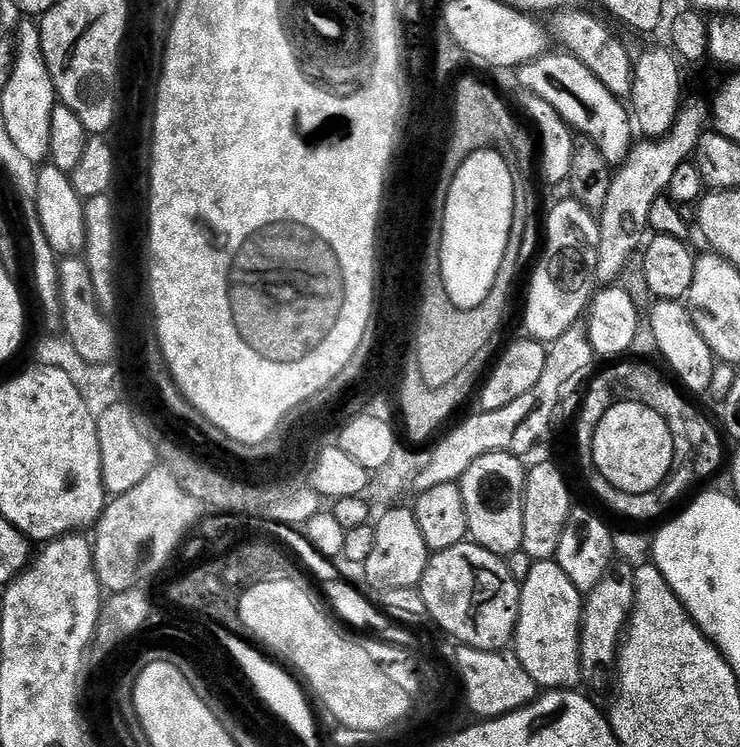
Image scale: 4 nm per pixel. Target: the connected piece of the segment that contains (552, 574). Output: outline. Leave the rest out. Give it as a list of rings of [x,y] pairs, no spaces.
[[[555,559],[537,560],[531,565],[520,585],[520,613],[516,623],[514,654],[526,668],[527,674],[544,690],[572,690],[581,683],[580,674],[580,619],[584,613],[584,600],[579,588],[566,578],[566,568]]]

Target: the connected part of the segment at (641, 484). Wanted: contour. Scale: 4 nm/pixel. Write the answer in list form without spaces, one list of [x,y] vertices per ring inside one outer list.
[[[623,400],[612,407],[616,412],[634,412],[636,418],[650,420],[650,436],[600,436],[594,434],[590,445],[590,457],[596,463],[595,471],[603,476],[609,485],[612,484],[620,492],[629,492],[632,498],[645,496],[666,479],[673,475],[672,463],[678,460],[674,450],[674,438],[670,434],[670,426],[650,406],[639,404],[633,400]]]

